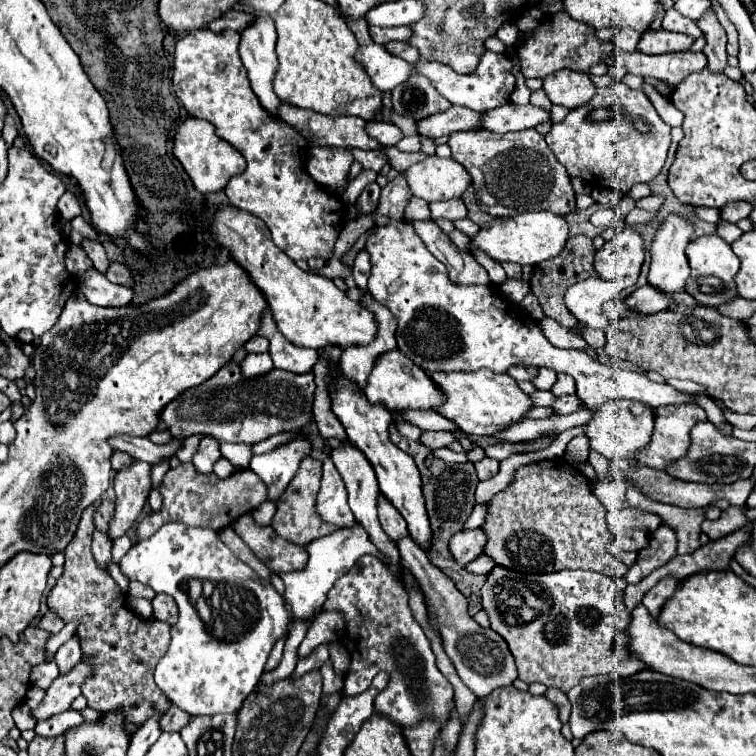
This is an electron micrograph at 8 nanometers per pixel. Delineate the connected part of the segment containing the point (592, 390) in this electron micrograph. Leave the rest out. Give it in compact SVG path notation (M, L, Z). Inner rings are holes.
M389 219L387 225L377 225L373 229L373 233L367 237L365 251L369 253L369 261L371 261L369 291L375 301L385 305L397 317L397 321L399 321L397 347L423 371L477 371L477 369L485 367L495 373L505 373L511 365L535 365L535 367L551 367L557 373L569 373L577 381L577 395L583 399L585 407L601 405L601 401L611 401L611 399L635 399L635 401L647 403L651 407L697 403L693 395L689 395L685 391L677 391L667 383L653 383L641 373L603 365L579 349L553 347L543 337L535 319L529 317L525 311L521 317L519 305L513 305L511 301L505 303L505 299L501 297L497 287L453 285L447 277L445 265L441 265L427 251L425 243L415 233L413 225L405 219L397 219L397 221Z

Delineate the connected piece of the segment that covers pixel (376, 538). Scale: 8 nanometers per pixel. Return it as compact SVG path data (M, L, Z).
M345 443L341 445L341 449L333 449L331 453L331 459L339 471L339 475L343 477L345 481L345 487L347 487L347 503L349 503L349 509L353 511L355 519L365 525L373 545L383 553L383 557L393 563L393 565L399 565L399 557L397 557L397 547L395 545L389 545L389 537L385 537L385 531L381 529L381 523L377 521L377 499L379 499L379 485L377 485L377 475L375 475L375 469L371 467L371 463L365 459L365 455L353 447L351 443Z

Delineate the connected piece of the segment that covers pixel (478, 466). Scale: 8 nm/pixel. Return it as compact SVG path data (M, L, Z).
M485 457L485 459L477 461L473 467L475 467L479 479L491 479L491 477L497 475L497 471L499 471L499 461L495 461L495 459L487 459L487 457Z

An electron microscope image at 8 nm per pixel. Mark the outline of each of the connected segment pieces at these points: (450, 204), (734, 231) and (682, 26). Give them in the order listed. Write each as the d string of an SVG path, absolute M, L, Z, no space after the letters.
M461 199L433 201L433 203L429 203L429 209L431 209L431 217L443 217L443 219L449 219L449 221L467 217L467 209L465 209Z
M721 221L721 223L717 225L717 235L723 237L727 243L733 243L733 241L737 241L737 239L743 235L743 231L741 231L737 225L733 225L733 223Z
M673 7L665 13L663 23L661 23L661 29L673 31L673 33L683 33L683 35L689 35L693 39L701 37L701 29L697 27L697 23L695 21L689 21L687 17L681 17Z

